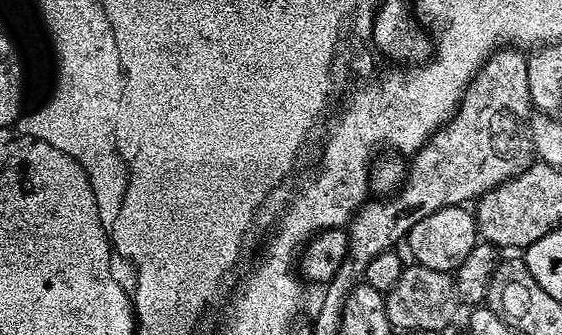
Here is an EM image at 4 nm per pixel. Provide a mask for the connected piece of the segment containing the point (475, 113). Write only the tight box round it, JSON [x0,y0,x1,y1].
[346,47,534,265]

